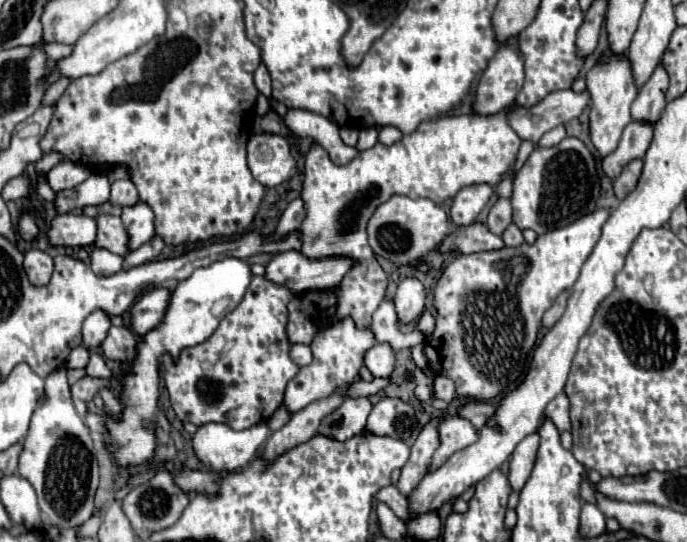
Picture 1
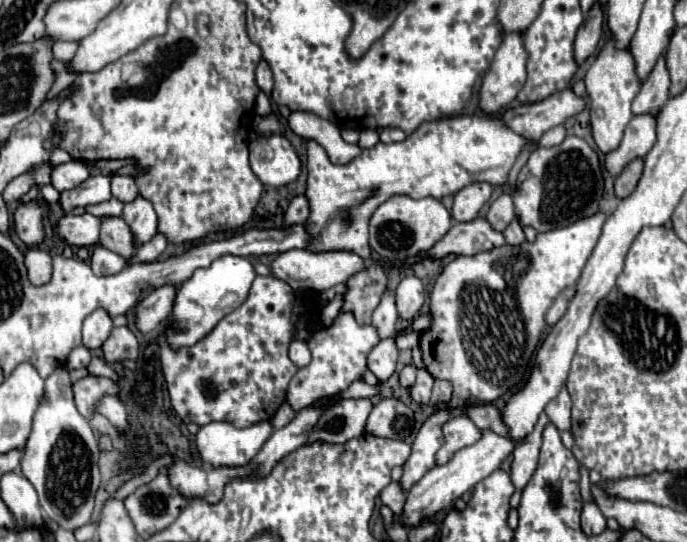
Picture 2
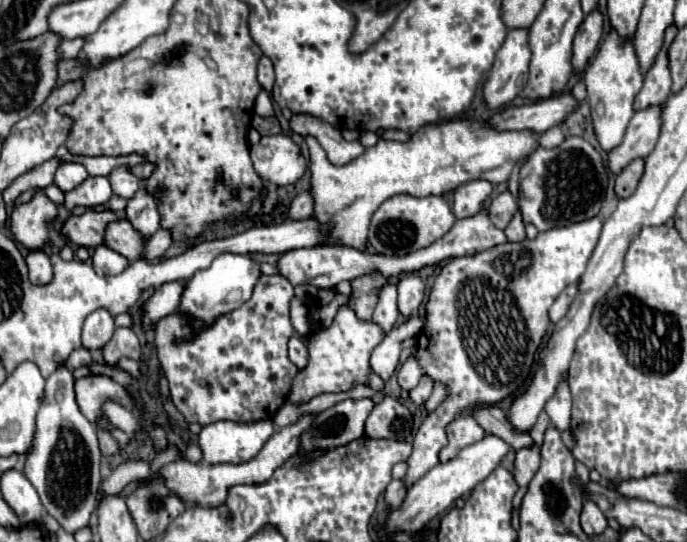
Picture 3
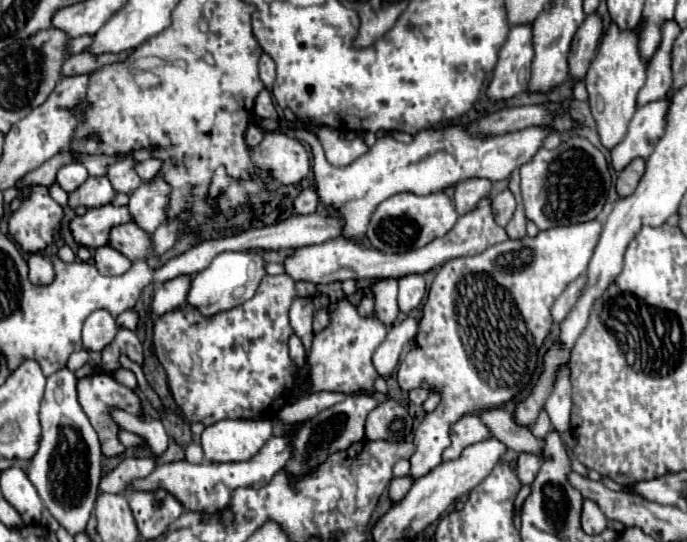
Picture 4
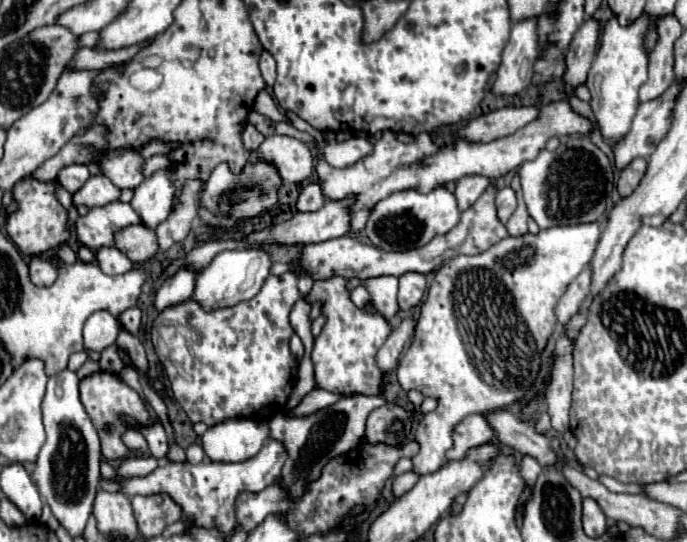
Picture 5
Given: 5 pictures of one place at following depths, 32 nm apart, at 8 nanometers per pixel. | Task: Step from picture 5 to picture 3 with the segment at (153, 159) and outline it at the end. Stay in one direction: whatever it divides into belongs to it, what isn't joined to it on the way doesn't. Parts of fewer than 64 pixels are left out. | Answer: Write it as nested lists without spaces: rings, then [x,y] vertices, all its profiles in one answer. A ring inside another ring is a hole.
[[[140,162],[140,164],[132,166],[132,172],[136,172],[136,176],[140,176],[140,180],[142,178],[150,178],[154,170],[156,170],[154,162]]]

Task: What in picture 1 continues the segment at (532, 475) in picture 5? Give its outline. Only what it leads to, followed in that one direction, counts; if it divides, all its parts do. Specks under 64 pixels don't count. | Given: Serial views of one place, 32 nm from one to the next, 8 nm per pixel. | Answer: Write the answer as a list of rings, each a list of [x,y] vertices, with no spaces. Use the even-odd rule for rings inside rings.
[[[536,430],[534,434],[526,436],[516,446],[516,450],[512,454],[508,480],[510,480],[510,484],[512,484],[512,488],[516,492],[526,484],[526,480],[532,474],[532,468],[534,468],[534,462],[536,462],[536,454],[538,454],[538,444],[540,444],[540,438],[538,438],[538,430]]]

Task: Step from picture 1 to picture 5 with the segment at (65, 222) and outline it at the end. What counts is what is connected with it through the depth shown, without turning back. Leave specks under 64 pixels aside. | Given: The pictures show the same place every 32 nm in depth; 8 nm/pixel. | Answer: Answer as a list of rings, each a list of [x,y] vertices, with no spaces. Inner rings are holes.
[[[114,200],[106,206],[92,208],[86,216],[80,216],[76,220],[76,232],[84,246],[98,250],[104,246],[114,246],[116,232],[132,224],[142,224],[136,210],[130,206],[130,202]]]

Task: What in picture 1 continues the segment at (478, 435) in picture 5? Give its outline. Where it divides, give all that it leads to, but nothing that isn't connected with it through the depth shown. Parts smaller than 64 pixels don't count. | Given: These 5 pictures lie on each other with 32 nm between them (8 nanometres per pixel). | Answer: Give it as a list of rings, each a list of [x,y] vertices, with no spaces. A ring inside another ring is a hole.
[[[448,416],[440,424],[440,448],[436,450],[436,456],[432,458],[432,468],[440,468],[454,452],[466,448],[468,444],[474,444],[478,440],[478,430],[462,416]]]

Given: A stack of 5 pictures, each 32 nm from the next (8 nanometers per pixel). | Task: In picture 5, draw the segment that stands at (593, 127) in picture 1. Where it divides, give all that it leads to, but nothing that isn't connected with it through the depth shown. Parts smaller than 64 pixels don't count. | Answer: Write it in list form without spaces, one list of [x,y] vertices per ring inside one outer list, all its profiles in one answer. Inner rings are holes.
[[[642,12],[640,18],[636,18],[628,26],[620,26],[616,16],[612,16],[600,34],[598,54],[590,68],[586,86],[590,88],[590,94],[592,94],[590,106],[598,120],[600,132],[610,146],[614,146],[618,140],[622,140],[628,134],[632,120],[636,116],[636,110],[640,106],[638,88],[648,78],[648,52],[644,48],[648,30],[650,30],[650,16]]]

